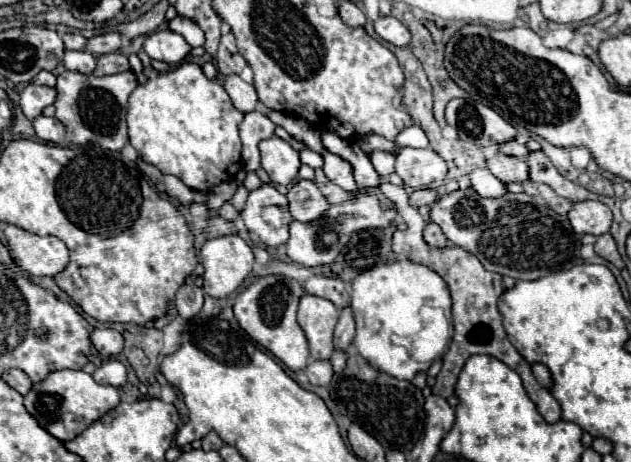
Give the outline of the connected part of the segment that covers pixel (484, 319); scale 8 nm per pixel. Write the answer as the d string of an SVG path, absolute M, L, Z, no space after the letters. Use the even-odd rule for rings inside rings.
M381 177L381 181L379 181L379 189L381 189L381 193L387 199L391 199L395 203L395 209L399 211L399 215L407 223L407 231L395 231L395 235L393 235L393 251L395 251L395 255L397 257L403 257L405 255L409 261L427 265L429 269L437 271L445 279L445 283L449 285L449 291L451 291L455 335L453 335L453 343L451 343L449 351L443 355L443 369L437 375L437 383L433 387L433 393L435 395L441 395L445 399L453 397L455 395L455 385L457 385L457 375L461 373L461 367L467 363L467 359L471 355L483 353L483 355L491 355L491 357L501 359L505 365L509 365L513 371L517 371L519 377L523 379L523 387L525 387L529 399L535 403L535 407L541 413L541 417L547 423L557 423L561 419L561 405L549 393L549 389L543 387L535 379L535 375L531 371L531 365L519 355L519 351L513 347L513 343L505 335L501 311L497 307L499 297L505 293L503 277L497 275L497 273L487 271L481 265L481 261L475 255L469 255L469 251L465 251L463 247L445 247L445 249L433 249L433 247L429 247L423 241L423 237L421 237L421 231L425 227L425 221L419 215L419 211L409 205L409 195L405 193L405 189L399 187L399 185L391 185L385 177Z

